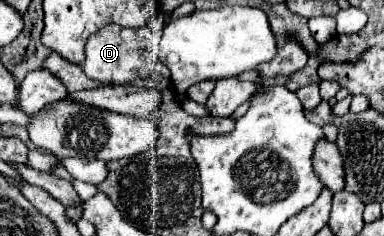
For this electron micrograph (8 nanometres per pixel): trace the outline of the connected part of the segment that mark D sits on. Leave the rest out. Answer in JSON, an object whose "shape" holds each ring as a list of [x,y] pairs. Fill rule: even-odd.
{"shape":[[[107,24],[99,32],[93,32],[85,44],[85,62],[83,70],[87,76],[99,82],[115,82],[125,84],[139,78],[147,78],[153,74],[153,66],[157,62],[155,56],[153,32],[149,26],[141,28],[125,28],[119,24]]]}

